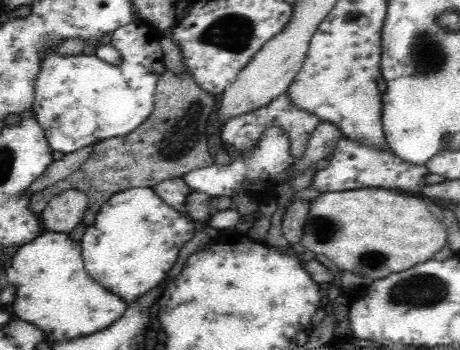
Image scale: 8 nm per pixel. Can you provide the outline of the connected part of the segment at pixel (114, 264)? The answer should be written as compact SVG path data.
M128 188L116 192L110 200L106 200L106 204L96 214L94 224L86 228L86 234L80 240L80 248L84 266L96 280L96 284L104 284L104 290L108 288L108 292L116 292L116 296L132 304L134 300L144 296L148 288L156 288L156 284L164 280L186 242L194 242L194 224L188 222L188 218L184 218L172 206L168 206L154 192L154 188Z

